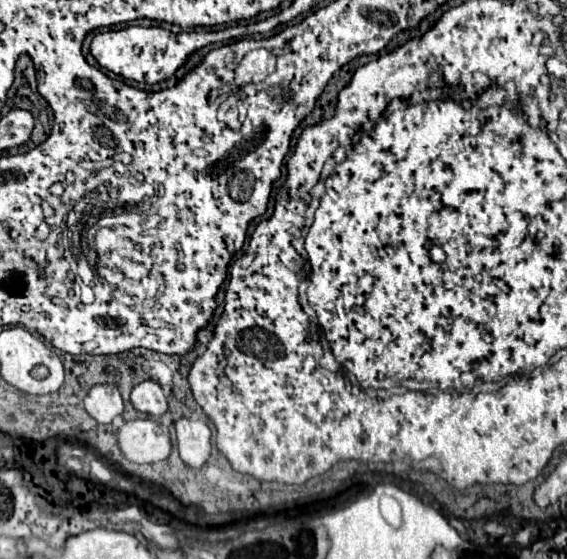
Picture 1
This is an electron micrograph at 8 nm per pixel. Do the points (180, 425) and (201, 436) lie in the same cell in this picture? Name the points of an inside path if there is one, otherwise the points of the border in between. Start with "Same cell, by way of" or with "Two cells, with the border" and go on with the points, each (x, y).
Same cell, by way of (186, 442)

